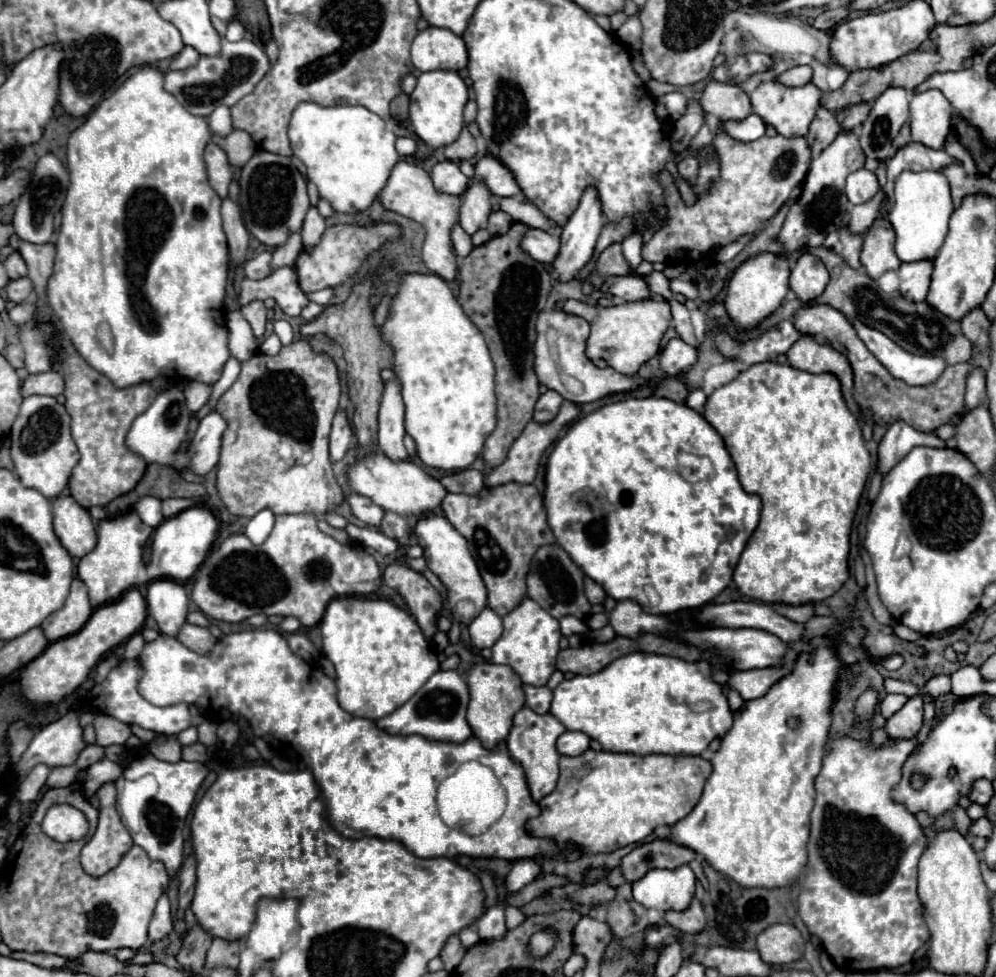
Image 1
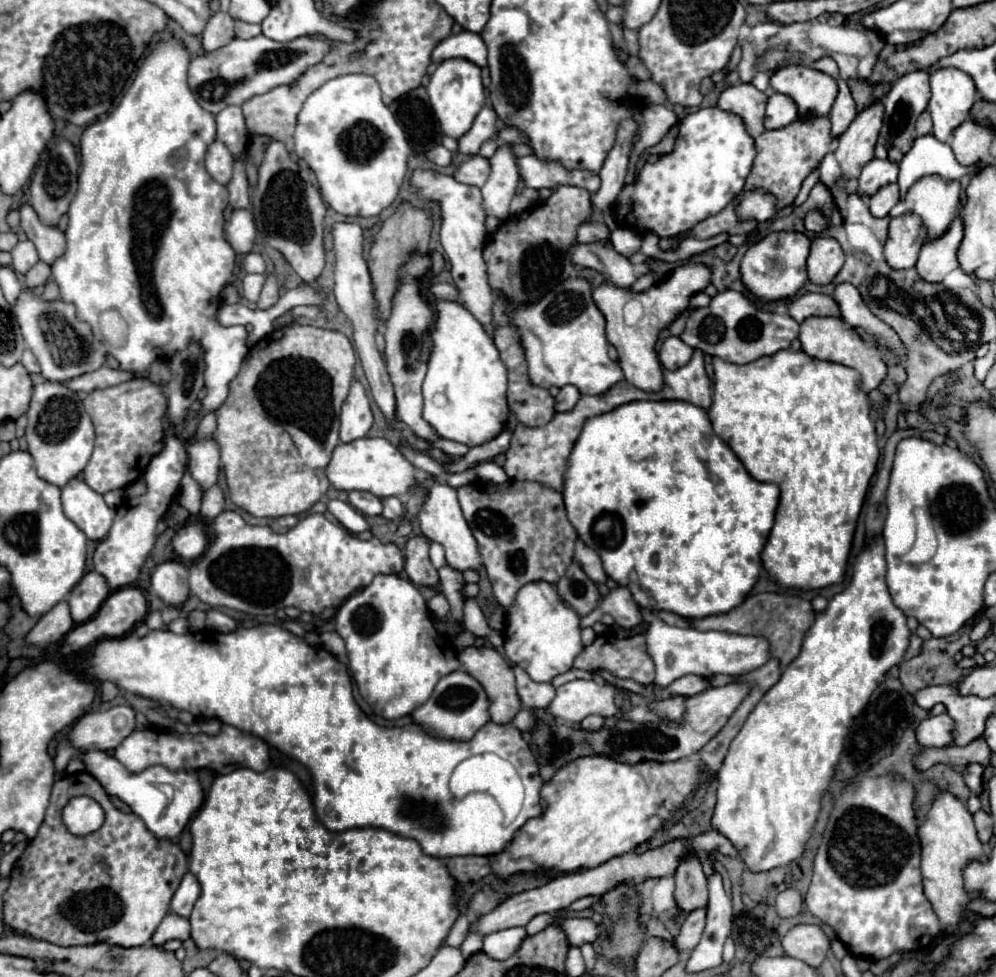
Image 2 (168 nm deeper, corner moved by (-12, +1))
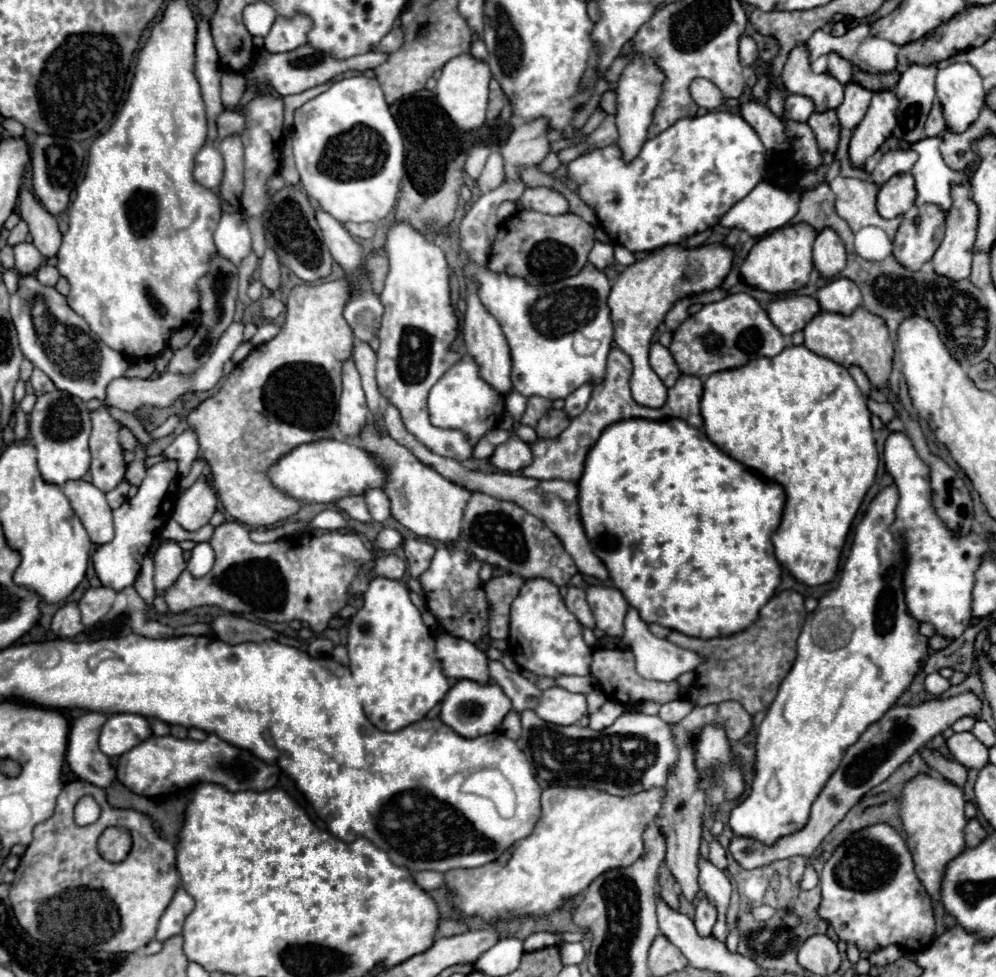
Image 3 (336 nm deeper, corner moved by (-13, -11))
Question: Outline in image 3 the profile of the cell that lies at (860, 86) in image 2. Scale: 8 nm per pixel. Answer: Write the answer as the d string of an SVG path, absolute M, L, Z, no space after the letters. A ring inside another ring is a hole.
M856 70L856 72L854 72L852 82L860 84L862 88L872 90L872 92L882 92L882 90L886 90L886 78L884 78L884 76L868 74L868 72L862 72L862 70Z

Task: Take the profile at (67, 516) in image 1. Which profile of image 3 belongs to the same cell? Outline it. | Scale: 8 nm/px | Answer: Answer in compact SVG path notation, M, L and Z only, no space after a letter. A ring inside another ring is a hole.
M70 480L68 484L64 484L62 490L74 514L86 528L90 540L96 546L110 542L114 536L114 524L112 524L112 510L106 504L104 492L100 492L96 486L84 480Z

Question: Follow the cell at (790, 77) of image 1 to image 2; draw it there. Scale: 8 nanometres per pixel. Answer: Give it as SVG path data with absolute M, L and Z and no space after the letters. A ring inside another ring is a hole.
M829 56L819 58L819 60L813 64L813 68L815 68L815 70L821 70L821 72L825 72L825 74L833 76L833 78L839 78L839 68L837 68L837 62L835 62L833 58L829 58Z

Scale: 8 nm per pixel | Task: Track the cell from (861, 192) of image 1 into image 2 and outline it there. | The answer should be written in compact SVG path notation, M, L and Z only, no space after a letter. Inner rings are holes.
M873 158L869 164L863 166L863 172L859 176L859 194L867 194L871 196L873 192L877 192L881 186L887 186L891 182L897 182L897 172L899 172L899 164L887 160L879 160Z

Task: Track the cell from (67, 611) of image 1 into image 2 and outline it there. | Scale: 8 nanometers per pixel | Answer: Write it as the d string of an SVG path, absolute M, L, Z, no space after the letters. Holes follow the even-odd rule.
M87 572L69 594L69 606L75 624L87 622L109 594L111 586L107 584L107 578L99 576L99 572Z

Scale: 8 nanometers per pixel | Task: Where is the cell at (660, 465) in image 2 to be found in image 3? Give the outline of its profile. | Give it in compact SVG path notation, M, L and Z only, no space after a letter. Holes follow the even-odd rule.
M630 418L620 420L616 424L610 424L604 428L598 442L590 448L586 462L584 462L584 474L580 478L582 486L578 486L578 506L580 506L580 520L584 526L584 532L590 540L590 546L594 554L606 564L610 580L614 586L624 594L628 604L640 612L640 618L644 622L656 622L670 630L678 630L686 636L698 636L698 638L716 638L716 636L730 636L746 626L750 626L760 608L772 598L776 586L780 584L780 564L774 556L772 540L770 536L780 524L782 510L784 510L784 490L776 482L766 482L762 476L748 472L740 462L732 460L728 454L724 454L720 448L716 448L708 436L690 426L686 420L670 418L670 420L644 420L644 418Z

